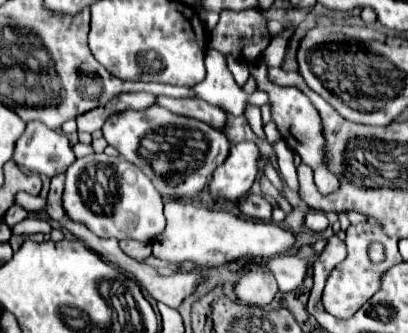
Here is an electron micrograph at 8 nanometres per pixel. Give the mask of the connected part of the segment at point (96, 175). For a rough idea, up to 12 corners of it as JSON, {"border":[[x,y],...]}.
{"border":[[121,155],[75,159],[63,209],[95,235],[149,243],[161,195]]}

